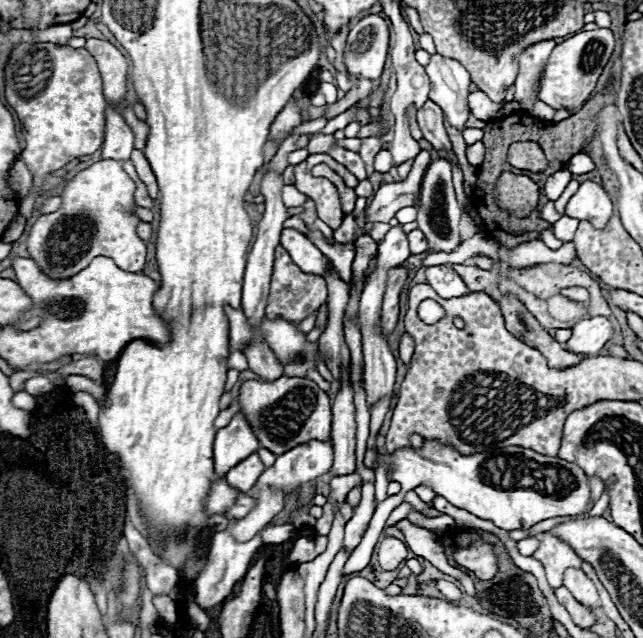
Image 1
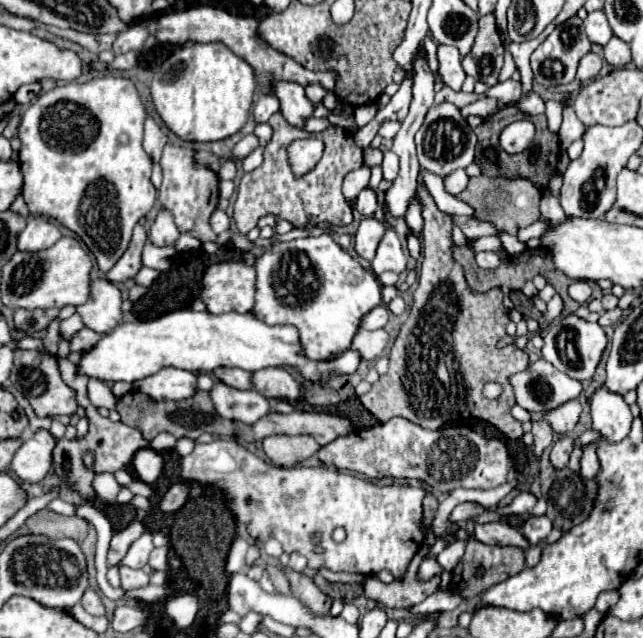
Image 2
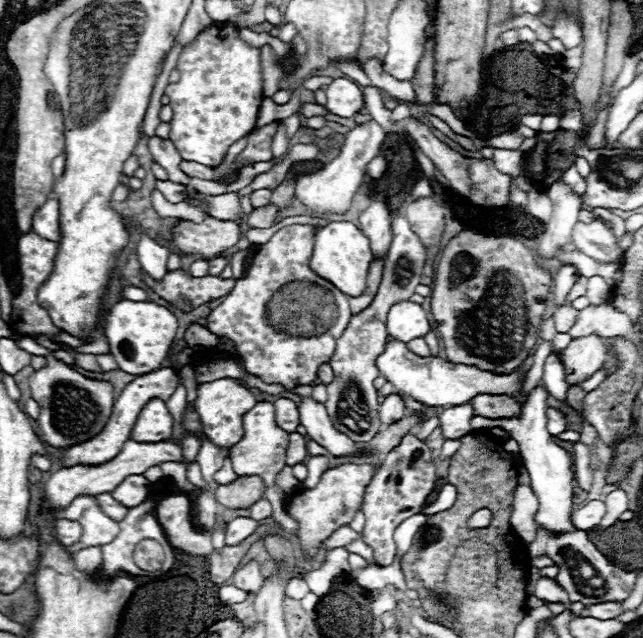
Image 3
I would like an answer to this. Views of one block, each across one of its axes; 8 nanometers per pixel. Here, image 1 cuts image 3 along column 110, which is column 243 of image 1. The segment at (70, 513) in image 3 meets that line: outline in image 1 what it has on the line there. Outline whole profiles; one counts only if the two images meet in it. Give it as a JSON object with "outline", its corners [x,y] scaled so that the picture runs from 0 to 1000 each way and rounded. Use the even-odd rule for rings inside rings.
{"outline":[[[482,690],[482,693],[463,696],[460,702],[429,715],[429,724],[404,743],[401,755],[389,768],[392,781],[398,784],[395,799],[379,815],[364,818],[364,824],[358,828],[361,840],[367,840],[367,846],[389,846],[398,834],[404,834],[442,796],[442,787],[445,787],[448,774],[457,765],[463,765],[470,759],[479,759],[479,755],[491,752],[495,746],[507,743],[513,737],[513,730],[516,730],[516,690],[507,690],[507,693]]]}

